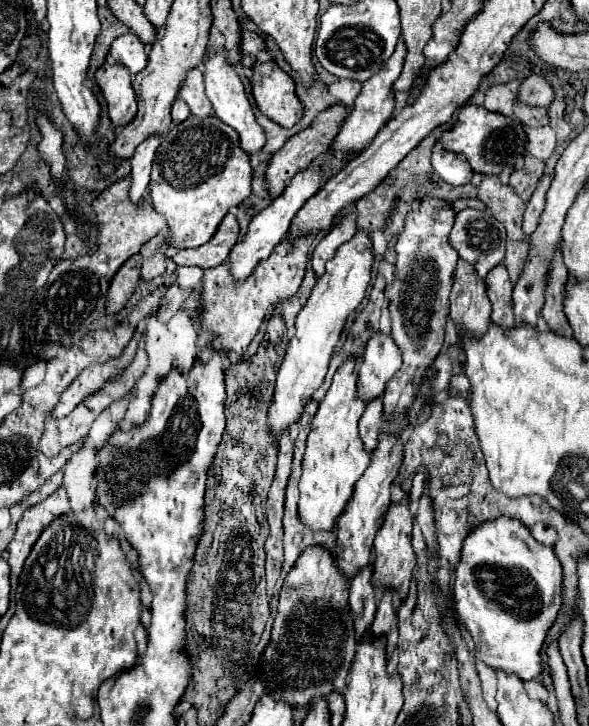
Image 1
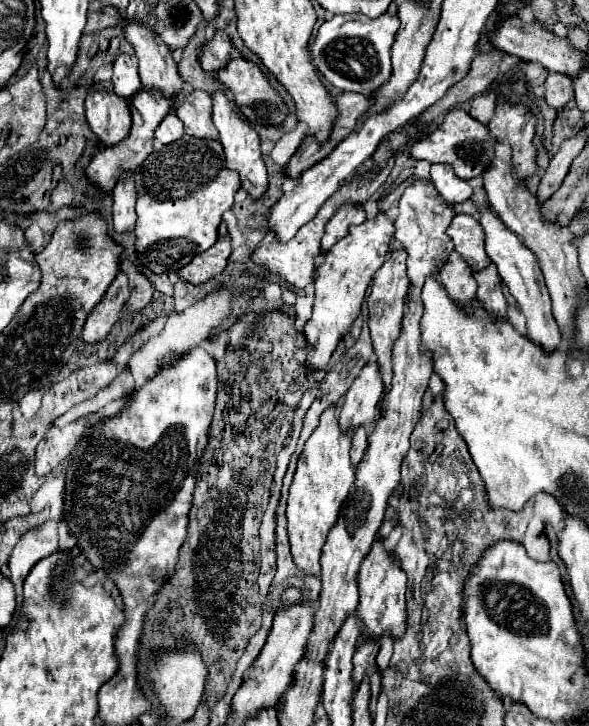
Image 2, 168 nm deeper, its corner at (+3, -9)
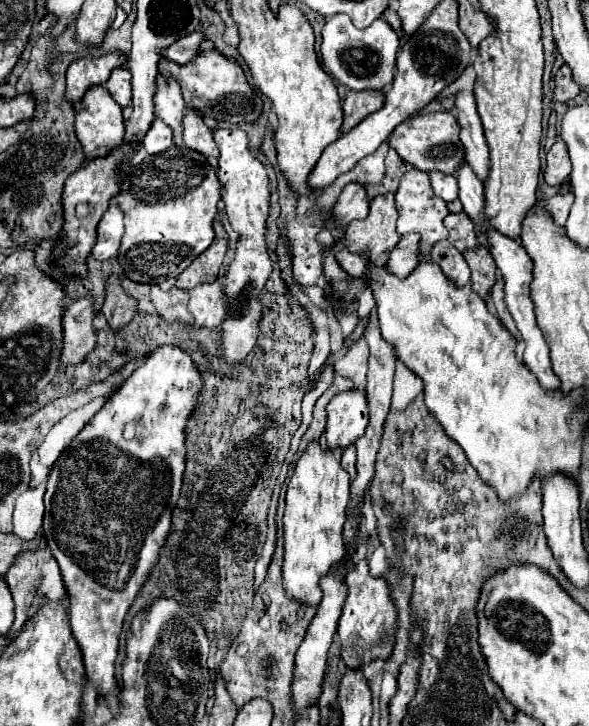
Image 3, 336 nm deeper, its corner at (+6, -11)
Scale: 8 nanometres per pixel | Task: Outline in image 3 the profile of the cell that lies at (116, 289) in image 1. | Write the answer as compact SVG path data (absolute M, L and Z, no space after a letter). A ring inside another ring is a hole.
M76 299L66 305L64 311L64 349L62 363L80 363L96 347L96 329L92 325L96 317L96 305L88 299Z

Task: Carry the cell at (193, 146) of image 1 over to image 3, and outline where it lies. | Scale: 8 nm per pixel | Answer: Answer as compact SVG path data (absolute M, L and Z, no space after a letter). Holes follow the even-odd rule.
M170 147L158 155L148 155L138 165L130 167L124 173L124 181L120 193L116 195L116 203L120 203L126 213L126 231L122 237L118 261L124 273L136 283L160 283L166 279L176 279L198 253L206 251L214 239L212 221L216 215L216 205L222 199L222 185L216 175L216 167L198 151L190 151L184 147Z

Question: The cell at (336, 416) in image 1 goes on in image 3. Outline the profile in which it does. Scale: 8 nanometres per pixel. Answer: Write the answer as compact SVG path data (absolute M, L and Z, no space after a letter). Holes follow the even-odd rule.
M310 443L300 455L286 491L284 511L284 589L292 599L306 605L318 605L322 591L318 581L330 567L344 559L348 549L342 527L346 523L346 505L350 501L350 477L340 465L342 449L330 451L318 443Z

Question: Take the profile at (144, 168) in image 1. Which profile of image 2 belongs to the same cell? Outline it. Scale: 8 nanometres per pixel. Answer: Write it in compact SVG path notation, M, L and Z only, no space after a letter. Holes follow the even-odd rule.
M123 175L113 189L113 229L115 233L125 233L133 229L135 221L135 189L133 175Z

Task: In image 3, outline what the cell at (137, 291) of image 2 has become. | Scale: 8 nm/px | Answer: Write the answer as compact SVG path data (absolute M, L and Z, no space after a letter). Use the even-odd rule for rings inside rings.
M110 275L106 283L106 299L102 305L102 313L106 315L110 327L122 329L136 315L136 309L138 309L136 299L124 291L118 275Z

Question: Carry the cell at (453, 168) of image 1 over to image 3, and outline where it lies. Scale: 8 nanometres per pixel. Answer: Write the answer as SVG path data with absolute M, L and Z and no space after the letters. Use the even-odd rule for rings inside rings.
M430 171L428 175L430 175L432 189L440 199L444 199L446 203L458 199L458 183L454 175L444 175L440 171Z

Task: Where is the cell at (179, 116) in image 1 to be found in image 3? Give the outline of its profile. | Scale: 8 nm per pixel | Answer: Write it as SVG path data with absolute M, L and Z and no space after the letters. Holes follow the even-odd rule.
M156 119L152 125L150 125L150 129L148 129L148 133L144 135L144 139L142 139L142 145L144 145L144 149L150 153L150 155L154 155L154 153L160 153L160 151L166 151L168 147L172 147L172 131L170 131L170 127L166 125L166 123L162 123L160 119Z

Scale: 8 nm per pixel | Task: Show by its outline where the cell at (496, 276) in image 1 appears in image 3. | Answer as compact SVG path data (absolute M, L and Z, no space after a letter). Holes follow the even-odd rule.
M478 247L476 251L466 251L464 257L466 257L470 271L472 271L474 293L478 293L480 297L486 299L496 283L496 263L494 263L492 255L488 253L488 249Z

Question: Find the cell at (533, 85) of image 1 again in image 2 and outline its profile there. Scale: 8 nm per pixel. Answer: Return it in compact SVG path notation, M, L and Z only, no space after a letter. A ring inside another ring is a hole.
M549 73L547 83L545 83L545 101L555 107L555 109L563 109L567 107L573 99L573 79L569 75L563 73Z

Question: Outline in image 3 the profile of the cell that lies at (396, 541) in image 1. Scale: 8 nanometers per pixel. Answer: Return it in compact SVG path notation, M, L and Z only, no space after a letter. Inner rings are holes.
M356 561L354 567L348 569L344 583L348 587L348 599L338 623L338 637L342 641L342 661L350 669L360 669L376 657L388 659L394 649L398 631L398 611L392 601L392 589L388 581L382 577L372 577L368 561Z

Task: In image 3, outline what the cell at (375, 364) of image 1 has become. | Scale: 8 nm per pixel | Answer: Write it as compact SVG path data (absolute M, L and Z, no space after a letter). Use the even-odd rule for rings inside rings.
M348 389L338 393L326 407L328 423L326 423L326 445L328 449L342 447L346 449L358 437L364 435L368 425L368 407L366 407L366 391Z

